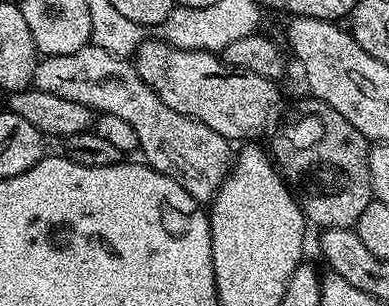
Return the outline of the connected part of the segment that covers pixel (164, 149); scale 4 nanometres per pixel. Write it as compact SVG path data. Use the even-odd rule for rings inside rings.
M89 45L80 48L80 52L72 52L68 56L46 56L39 61L34 73L33 89L52 92L52 96L64 96L64 100L72 100L76 104L84 104L89 110L98 114L111 114L120 116L120 120L128 120L138 137L139 147L146 146L145 161L162 174L169 174L170 177L178 179L182 186L189 192L197 202L209 204L214 201L214 193L221 188L222 181L229 174L232 165L231 143L220 132L212 132L208 124L197 122L194 118L182 115L180 112L169 108L156 96L156 92L150 94L152 88L146 90L148 84L138 74L130 58L121 58L112 52L104 52L104 48L96 48Z

